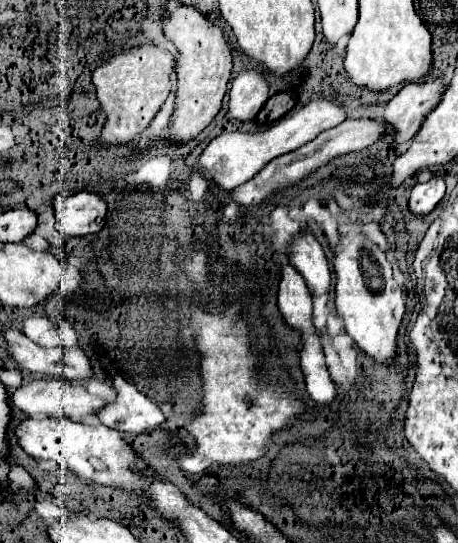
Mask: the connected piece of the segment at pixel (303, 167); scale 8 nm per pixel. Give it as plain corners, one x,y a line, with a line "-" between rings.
345,119
341,125
331,127
331,129
323,131
323,133
319,133
317,139
313,139
311,143
307,143
307,145
303,145
303,147
287,153
287,155
281,155
279,159
273,159
271,163
267,163
267,167
263,167
263,171
259,175
255,175
255,179
243,183
239,189
233,189
231,197
239,205
245,205
245,207
259,205
267,197
275,195
279,189
285,189
285,187
301,181
313,169
329,163
333,157
339,157
339,155
351,153
351,151
367,149
369,145
373,145
375,141
379,141
389,129
391,127
387,123
381,123
381,121
375,121
375,119

